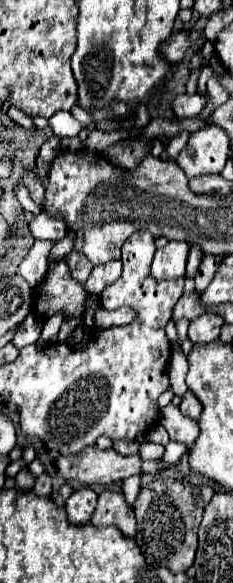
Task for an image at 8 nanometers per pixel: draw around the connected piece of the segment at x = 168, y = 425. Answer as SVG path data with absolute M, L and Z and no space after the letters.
M165 406L159 414L159 424L163 424L163 428L167 430L167 434L171 436L171 440L183 442L187 446L191 446L199 434L199 424L195 420L191 420L189 416L183 416L181 410L177 406Z

